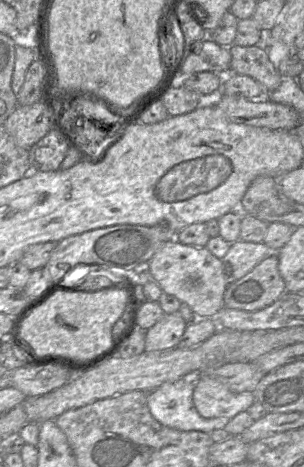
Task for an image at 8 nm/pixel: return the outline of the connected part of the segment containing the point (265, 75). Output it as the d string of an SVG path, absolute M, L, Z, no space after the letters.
M262 45L229 47L231 54L230 73L247 75L260 83L265 92L272 92L281 83L276 70Z

